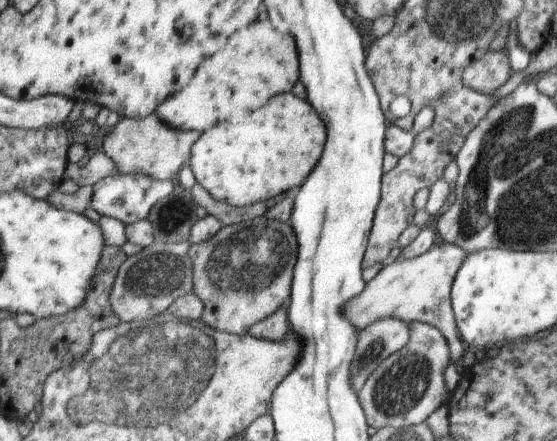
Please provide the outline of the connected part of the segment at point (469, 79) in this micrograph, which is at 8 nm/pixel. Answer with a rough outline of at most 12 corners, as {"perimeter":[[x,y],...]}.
{"perimeter":[[488,51],[462,84],[491,94],[508,81],[506,51]]}

